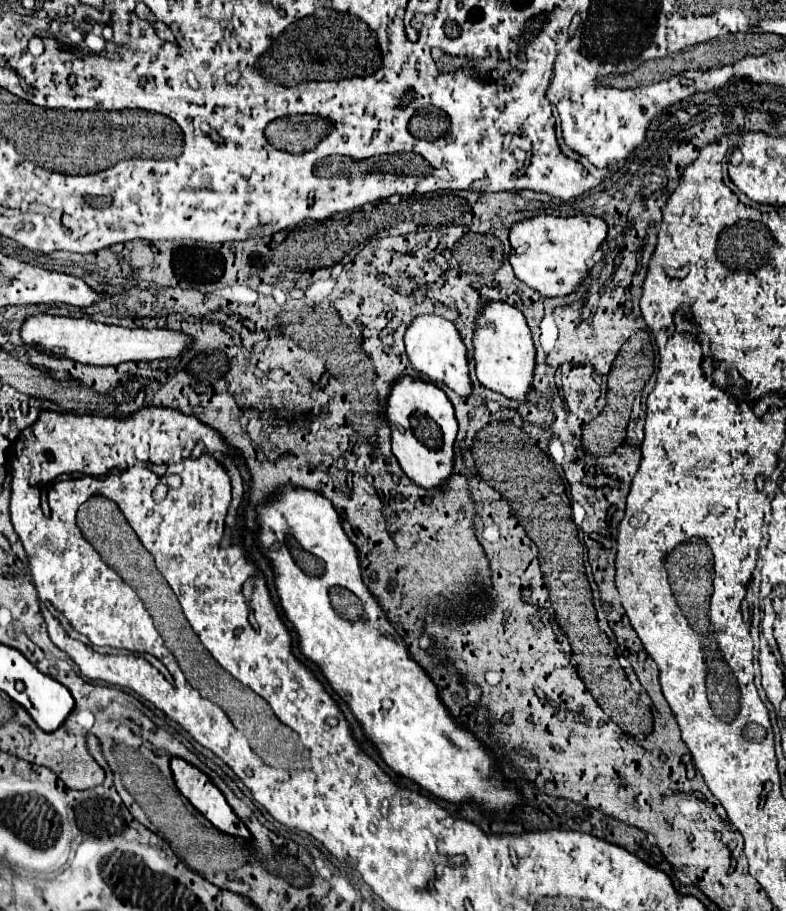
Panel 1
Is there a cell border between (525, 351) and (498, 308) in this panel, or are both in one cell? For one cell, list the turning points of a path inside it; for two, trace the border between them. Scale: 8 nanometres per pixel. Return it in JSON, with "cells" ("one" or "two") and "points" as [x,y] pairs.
{"cells":"one","points":[[511,333]]}

